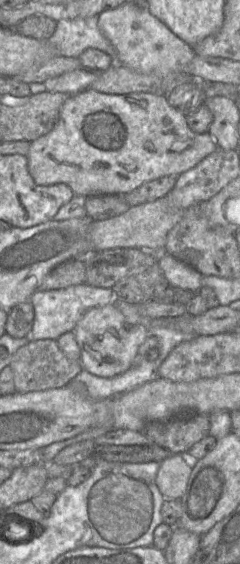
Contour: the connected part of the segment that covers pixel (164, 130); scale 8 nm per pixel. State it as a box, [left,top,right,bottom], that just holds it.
[26,89,218,197]

